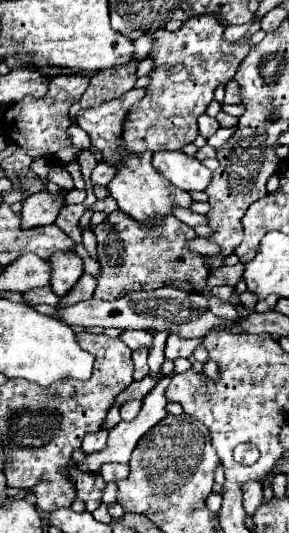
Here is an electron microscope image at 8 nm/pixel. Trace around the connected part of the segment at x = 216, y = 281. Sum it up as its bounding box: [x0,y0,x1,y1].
[202,262,244,294]

